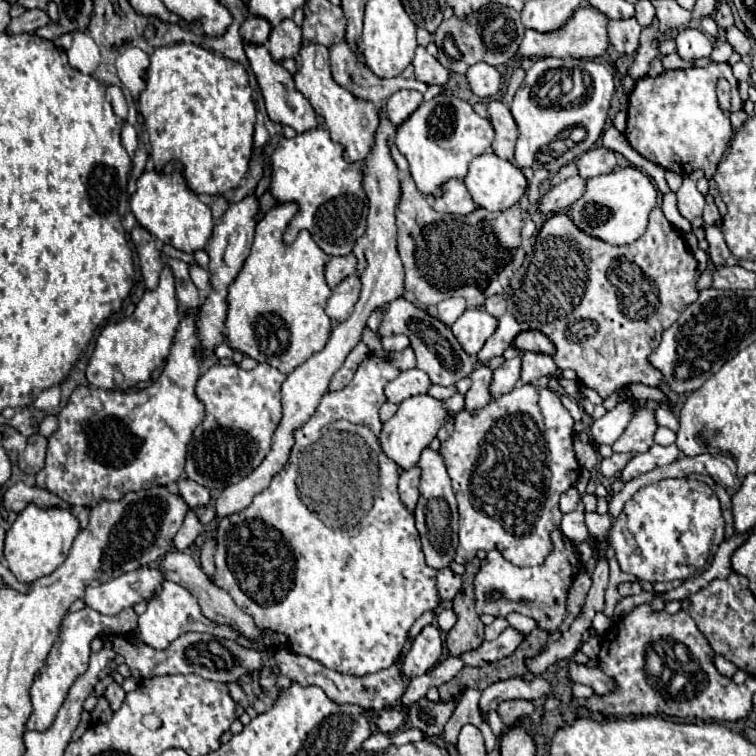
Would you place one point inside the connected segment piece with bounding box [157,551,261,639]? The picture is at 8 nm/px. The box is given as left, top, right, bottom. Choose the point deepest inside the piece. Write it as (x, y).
(178, 567)

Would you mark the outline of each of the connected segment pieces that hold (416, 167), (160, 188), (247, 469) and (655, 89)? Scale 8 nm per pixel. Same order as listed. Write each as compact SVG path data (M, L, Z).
M441 93L425 101L401 127L397 127L395 145L409 161L409 171L417 189L423 195L441 197L447 181L465 179L471 161L489 151L493 135L489 119L481 119L473 107L459 97Z
M169 163L161 173L145 171L137 181L137 191L131 197L129 207L141 227L145 227L163 245L171 245L179 251L195 253L199 249L205 249L211 237L211 209L195 193L187 189L179 163Z
M267 363L245 371L237 365L211 365L197 381L197 399L205 405L205 419L187 445L185 477L207 487L225 489L241 481L265 459L271 435L281 421L281 383L285 375Z
M711 63L703 69L671 69L655 77L641 77L627 105L625 139L631 149L667 171L689 175L701 169L711 179L735 133L729 117L717 105L715 85L721 77L731 83L731 111L739 111L743 101L729 63Z

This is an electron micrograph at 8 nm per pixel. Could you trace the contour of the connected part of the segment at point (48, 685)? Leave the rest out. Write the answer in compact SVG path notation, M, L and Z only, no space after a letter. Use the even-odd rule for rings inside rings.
M83 607L81 611L67 613L63 617L59 637L57 637L53 649L49 651L49 655L45 659L45 665L35 675L35 681L33 681L33 687L31 687L33 713L27 721L27 729L29 731L47 731L53 725L53 721L57 717L57 711L63 705L71 685L75 683L75 679L79 675L83 675L87 671L89 655L91 655L91 641L95 637L103 637L105 633L107 635L131 635L135 631L137 631L137 613L131 607L123 609L121 613L117 613L113 617L101 615L99 611L95 611L91 607Z

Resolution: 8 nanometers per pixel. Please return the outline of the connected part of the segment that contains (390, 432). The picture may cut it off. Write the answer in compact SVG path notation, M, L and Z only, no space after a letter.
M455 393L455 397L447 399L447 401L437 401L429 395L415 395L409 397L407 401L399 403L399 409L395 413L395 417L391 417L389 421L383 423L381 433L379 433L379 445L383 449L383 453L399 467L399 469L411 469L413 465L417 465L421 451L433 441L433 437L437 435L439 427L447 421L447 411L451 413L459 413L465 407L465 397Z

